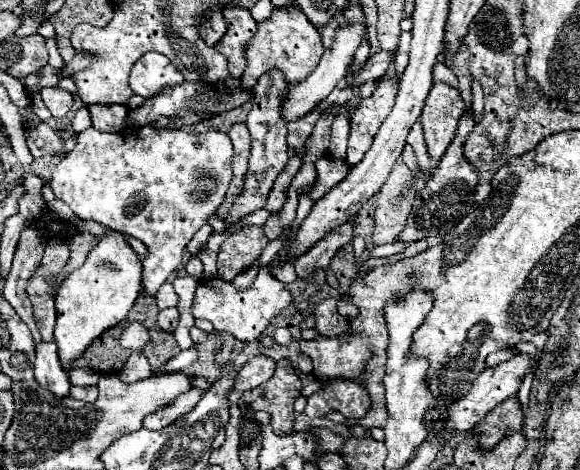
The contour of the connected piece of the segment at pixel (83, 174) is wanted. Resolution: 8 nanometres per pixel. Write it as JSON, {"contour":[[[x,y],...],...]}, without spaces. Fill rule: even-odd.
{"contour":[[[151,124],[147,126],[141,126],[141,128],[125,128],[121,132],[113,132],[113,134],[105,134],[105,132],[99,132],[95,128],[87,128],[83,130],[83,134],[77,136],[75,140],[75,148],[71,152],[67,152],[61,162],[55,166],[53,170],[53,176],[49,180],[49,186],[53,190],[53,194],[63,200],[73,212],[75,216],[79,216],[81,220],[95,220],[99,224],[105,224],[109,228],[115,228],[127,236],[135,236],[139,238],[147,250],[149,250],[149,256],[143,258],[143,290],[147,294],[157,294],[157,290],[161,288],[163,282],[167,282],[167,278],[179,268],[181,264],[181,254],[185,250],[185,246],[189,244],[189,240],[193,238],[193,234],[209,220],[211,214],[215,214],[215,210],[223,204],[225,200],[225,194],[227,194],[227,188],[229,188],[229,182],[233,178],[233,144],[229,140],[229,136],[225,132],[219,132],[219,130],[209,130],[209,132],[187,132],[187,130],[181,130],[181,128],[155,128]]]}

